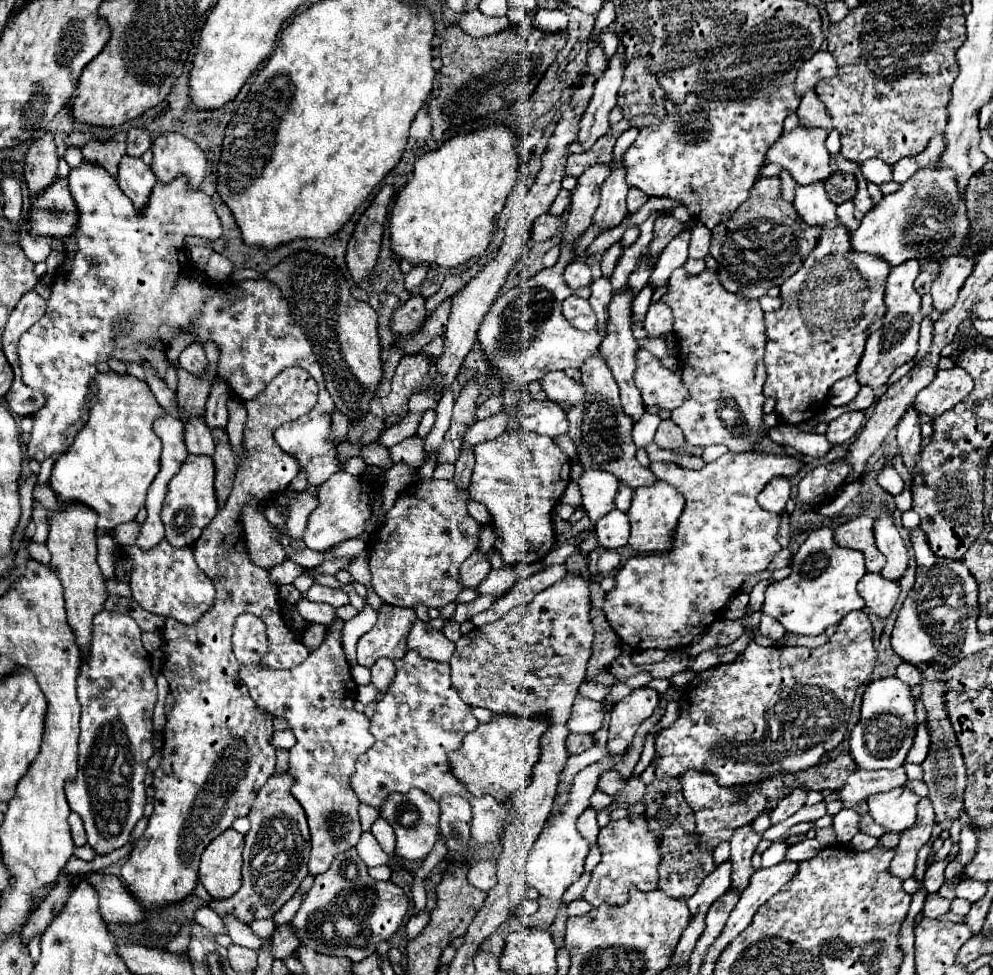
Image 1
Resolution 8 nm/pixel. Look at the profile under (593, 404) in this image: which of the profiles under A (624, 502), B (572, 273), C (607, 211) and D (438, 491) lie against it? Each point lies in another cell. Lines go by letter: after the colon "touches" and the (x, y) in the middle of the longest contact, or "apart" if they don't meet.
A: touches (627, 486)
B: apart
C: apart
D: apart

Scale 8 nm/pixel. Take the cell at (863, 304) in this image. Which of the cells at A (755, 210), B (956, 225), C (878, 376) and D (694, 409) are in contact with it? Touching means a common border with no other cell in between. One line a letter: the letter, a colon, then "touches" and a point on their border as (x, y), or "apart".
A: touches (814, 248)
B: touches (878, 257)
C: touches (883, 294)
D: touches (763, 355)

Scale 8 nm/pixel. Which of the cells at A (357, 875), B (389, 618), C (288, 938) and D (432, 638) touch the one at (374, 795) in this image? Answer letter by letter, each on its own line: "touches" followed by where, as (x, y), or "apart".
A: apart
B: touches (402, 656)
C: apart
D: touches (426, 658)

